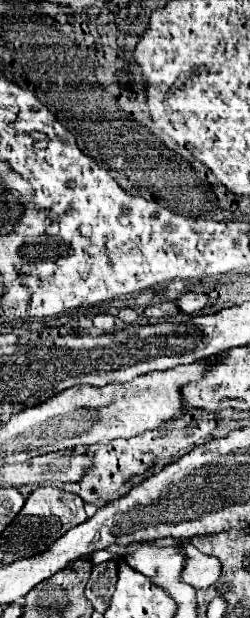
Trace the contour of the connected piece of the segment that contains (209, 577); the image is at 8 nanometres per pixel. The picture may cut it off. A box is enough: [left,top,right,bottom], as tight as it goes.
[176,542,220,589]

